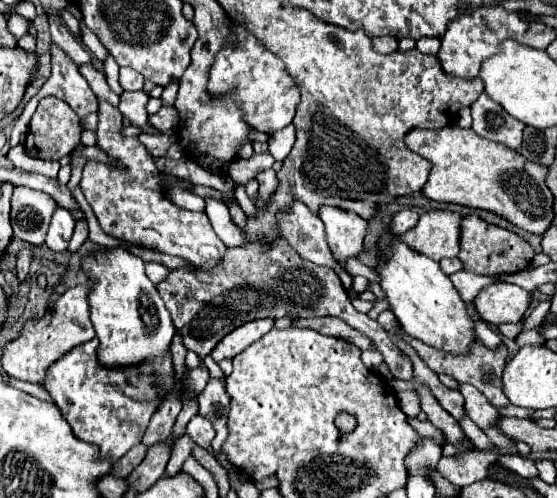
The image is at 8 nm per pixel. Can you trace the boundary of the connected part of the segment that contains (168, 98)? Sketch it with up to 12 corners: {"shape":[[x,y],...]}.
{"shape":[[178,80],[164,86],[162,102],[164,106],[174,104],[178,92]]}

